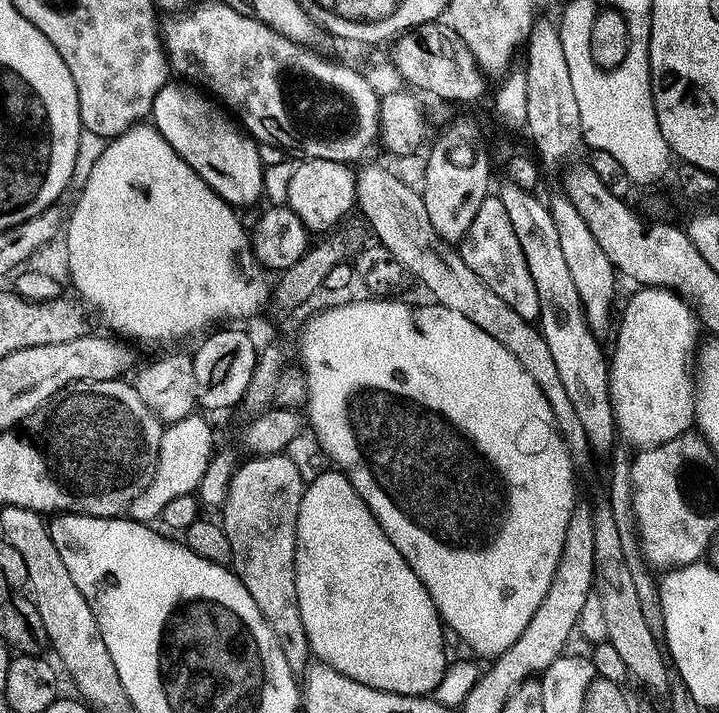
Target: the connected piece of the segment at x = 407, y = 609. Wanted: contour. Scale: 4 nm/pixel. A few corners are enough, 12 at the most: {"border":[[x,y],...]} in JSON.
{"border":[[340,470],[307,481],[311,655],[374,690],[450,663],[426,586]]}

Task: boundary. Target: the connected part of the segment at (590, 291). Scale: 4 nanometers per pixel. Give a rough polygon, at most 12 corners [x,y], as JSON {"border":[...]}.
{"border":[[567,195],[548,199],[586,322],[610,318],[615,268]]}

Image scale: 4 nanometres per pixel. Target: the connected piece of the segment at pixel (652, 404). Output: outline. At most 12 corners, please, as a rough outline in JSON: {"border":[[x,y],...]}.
{"border":[[636,290],[610,352],[621,437],[662,446],[693,427],[698,317]]}

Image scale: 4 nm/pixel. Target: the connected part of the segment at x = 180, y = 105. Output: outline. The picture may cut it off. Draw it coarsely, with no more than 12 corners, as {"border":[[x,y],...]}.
{"border":[[169,82],[151,123],[227,204],[264,196],[257,141]]}

